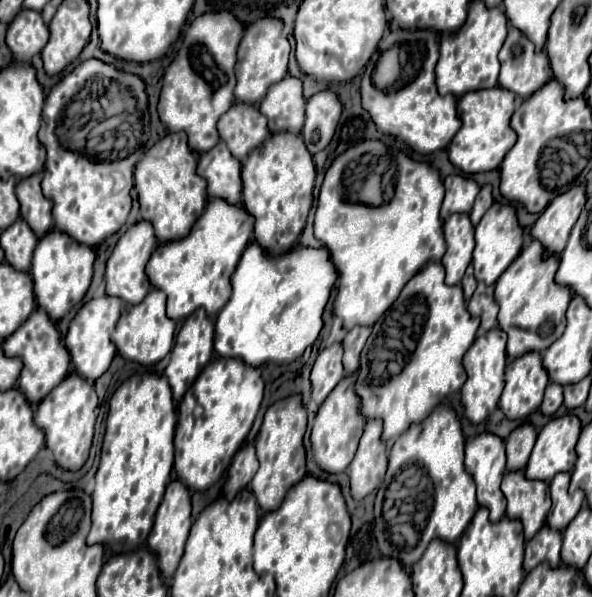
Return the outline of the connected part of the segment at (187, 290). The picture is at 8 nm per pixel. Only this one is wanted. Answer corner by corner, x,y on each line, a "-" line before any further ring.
210,199
188,237
156,247
146,265
146,275
152,287
168,295
170,319
182,321
196,309
204,309
208,315
218,315
230,299
230,277
244,249
252,243
252,223
254,219
242,205
232,207
224,199

